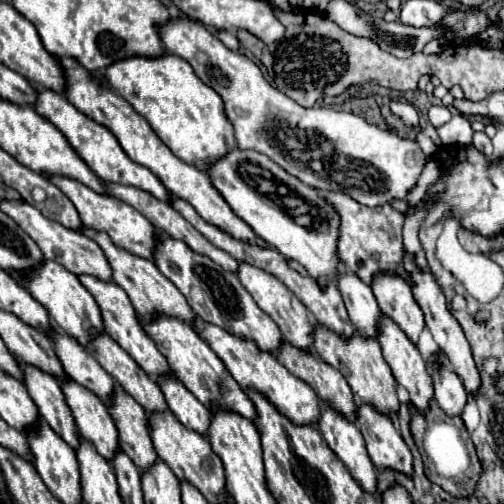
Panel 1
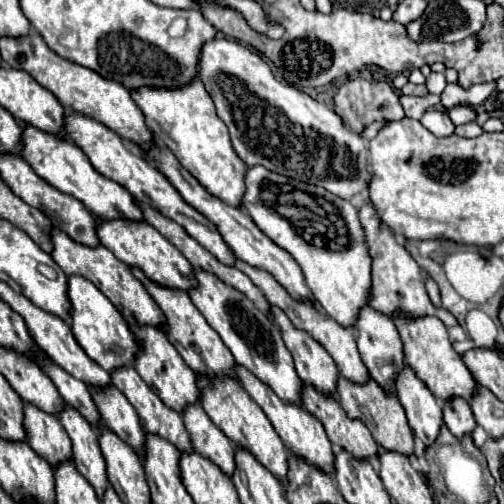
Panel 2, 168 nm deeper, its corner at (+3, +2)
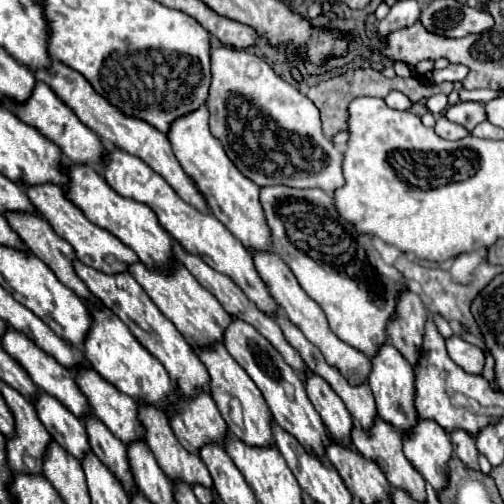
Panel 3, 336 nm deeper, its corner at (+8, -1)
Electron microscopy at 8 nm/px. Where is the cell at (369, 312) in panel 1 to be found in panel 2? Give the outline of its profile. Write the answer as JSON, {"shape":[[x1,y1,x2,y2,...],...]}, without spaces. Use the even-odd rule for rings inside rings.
{"shape":[[365,306,359,314,357,330,359,330,357,348,361,352,361,358,365,360,365,366,369,368,371,378,385,390,387,396,395,396,395,382,397,382,401,370,407,366,405,364,405,354,403,354,403,342,399,338,397,326,385,314,373,310,371,306]]}

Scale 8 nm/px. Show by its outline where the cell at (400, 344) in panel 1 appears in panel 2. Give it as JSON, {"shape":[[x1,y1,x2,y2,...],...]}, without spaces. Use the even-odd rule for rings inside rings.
{"shape":[[409,366,401,372,401,380,397,380,397,398,405,410,413,436,427,448,433,446,443,426,443,404,413,376]]}

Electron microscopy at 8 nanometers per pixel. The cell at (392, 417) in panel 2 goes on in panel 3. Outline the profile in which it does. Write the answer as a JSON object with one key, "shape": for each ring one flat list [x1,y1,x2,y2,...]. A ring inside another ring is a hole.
{"shape":[[376,415,376,427,372,427,372,435,364,435,364,431,360,431,360,427,352,427,352,445,356,447,356,451,360,451,364,457,372,459,386,475,388,483,394,487,402,487,406,491,410,491,410,495,418,501,426,501,426,491,424,491,424,479,422,475,412,467,412,463,408,463,408,459,402,453,402,439,400,433,390,425,384,423,384,419,380,419,380,415]]}

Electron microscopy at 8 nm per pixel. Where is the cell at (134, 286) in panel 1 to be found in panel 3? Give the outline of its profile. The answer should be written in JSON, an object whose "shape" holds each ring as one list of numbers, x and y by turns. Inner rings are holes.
{"shape":[[220,343,220,347,208,347,208,351,200,351,200,347,192,347,192,349,196,351,198,359,208,369,208,375,210,375,210,395,216,401,220,415,224,415,224,421,228,423,228,429,238,439,242,439,248,445,268,445,268,443,272,443,272,431,270,431,272,415,270,415,270,409,268,409,268,405,266,405,260,389,246,375,246,371,230,357,230,353,226,351,226,347],[230,397,236,397,240,401,240,405,242,405,242,411,244,411,244,425,242,427,238,427,230,419,230,415,228,415,228,401,230,401]]}

